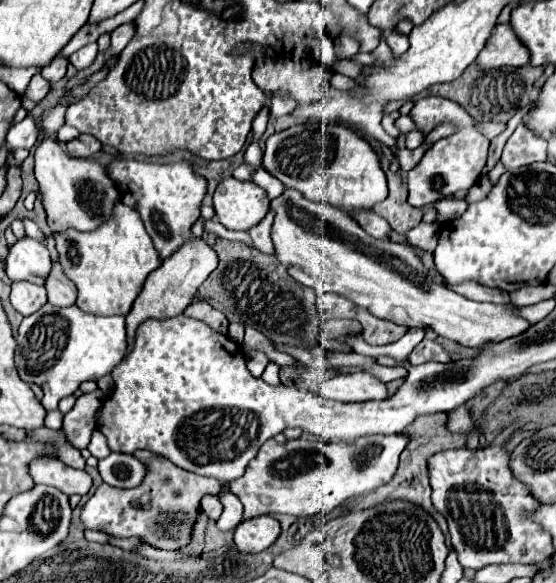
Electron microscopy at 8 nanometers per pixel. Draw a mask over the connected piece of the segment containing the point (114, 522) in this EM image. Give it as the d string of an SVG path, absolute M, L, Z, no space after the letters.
M144 450L138 452L138 458L148 464L148 472L142 484L130 490L100 484L96 492L88 498L88 502L80 508L82 524L88 530L102 530L116 538L140 536L150 546L162 550L176 550L186 546L190 542L192 524L196 522L200 498L204 494L218 494L220 484L216 484L216 480L212 478L176 468L170 460L156 458L154 454Z

